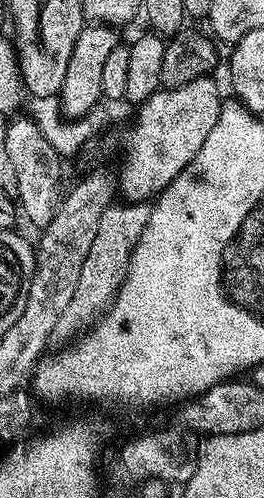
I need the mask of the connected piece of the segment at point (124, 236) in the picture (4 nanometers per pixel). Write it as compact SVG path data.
M114 201L105 208L103 217L99 221L99 229L95 229L95 241L91 241L91 250L87 252L87 261L83 261L83 269L79 272L75 294L53 330L54 340L69 338L72 340L80 336L86 329L92 328L93 324L108 311L113 298L117 295L117 290L125 281L131 253L143 229L147 229L150 208L148 202L128 201Z

